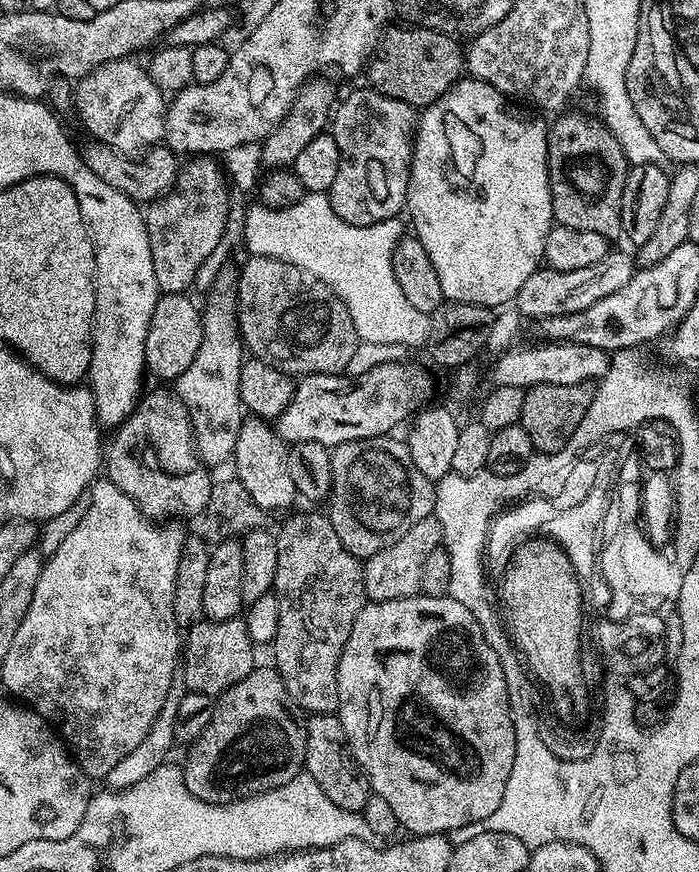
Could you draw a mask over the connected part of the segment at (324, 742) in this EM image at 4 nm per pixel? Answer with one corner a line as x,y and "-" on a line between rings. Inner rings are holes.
328,712
307,717
304,767
312,775
314,782
322,786
322,794
326,794
326,798
330,798
334,806
342,806
342,810
363,813
370,795
368,778
360,771
360,765
348,749
348,739
339,715

